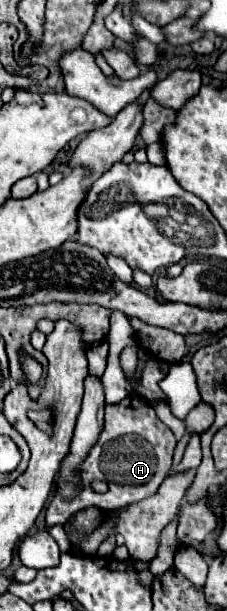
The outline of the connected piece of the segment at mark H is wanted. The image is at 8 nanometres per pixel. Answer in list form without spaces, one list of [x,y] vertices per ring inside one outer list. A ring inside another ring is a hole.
[[[131,392],[119,404],[105,404],[105,428],[99,436],[99,442],[91,448],[87,460],[79,468],[83,476],[83,492],[71,502],[61,500],[59,496],[53,496],[45,516],[47,526],[65,524],[71,516],[75,516],[79,510],[85,510],[89,506],[97,506],[101,510],[113,510],[113,508],[123,508],[153,496],[171,470],[175,444],[177,440],[171,428],[165,426],[155,416],[155,410],[151,408],[151,404],[143,402],[139,394]],[[125,434],[131,434],[131,436],[121,438]],[[95,480],[107,482],[109,490],[105,494],[93,492],[91,482]]]

